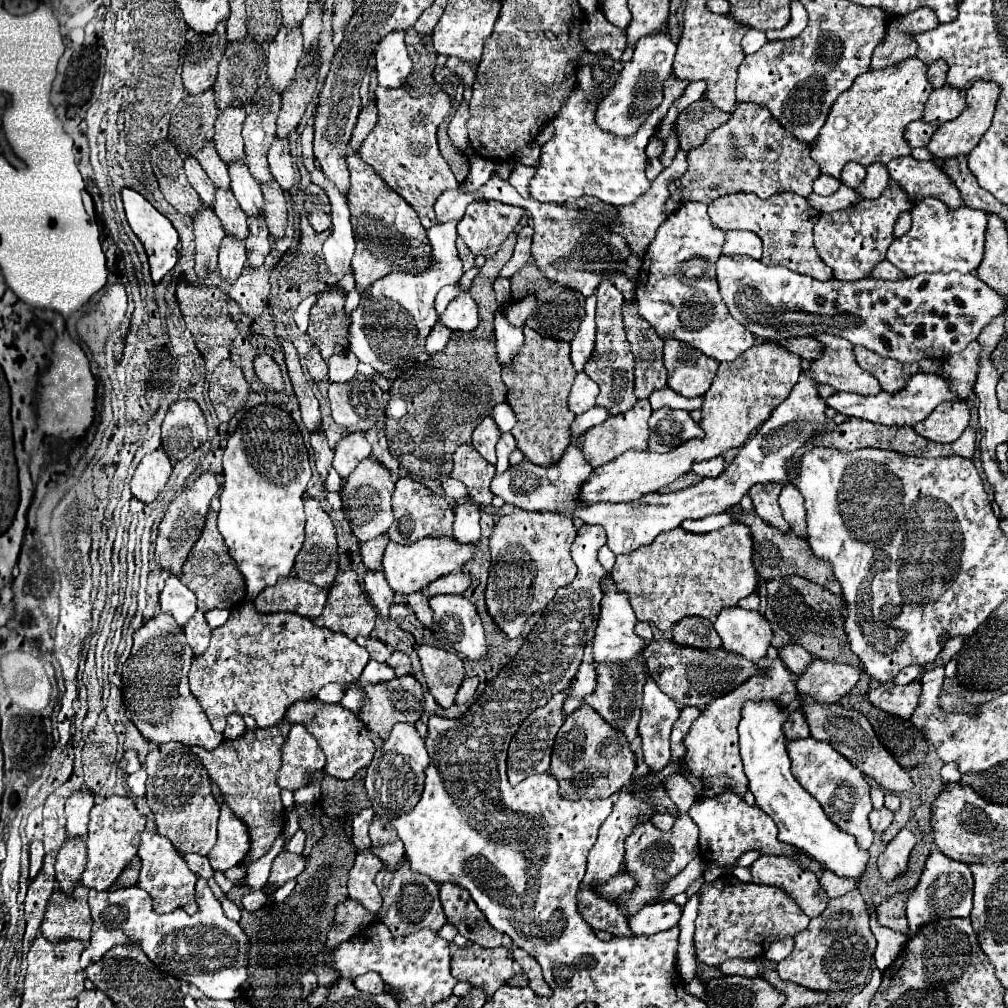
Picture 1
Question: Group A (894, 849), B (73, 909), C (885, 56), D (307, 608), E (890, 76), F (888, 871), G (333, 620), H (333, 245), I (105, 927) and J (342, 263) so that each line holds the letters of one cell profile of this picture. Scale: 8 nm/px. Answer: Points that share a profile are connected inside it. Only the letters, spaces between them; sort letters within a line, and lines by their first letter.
A F
B
C
D
E
G
H J
I

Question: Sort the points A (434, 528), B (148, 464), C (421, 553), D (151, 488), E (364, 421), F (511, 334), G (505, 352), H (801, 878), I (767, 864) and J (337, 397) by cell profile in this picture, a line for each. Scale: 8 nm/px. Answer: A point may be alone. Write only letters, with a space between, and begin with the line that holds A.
A
B D
C
E J
F G
H I

